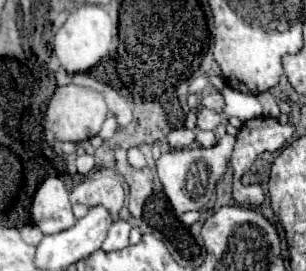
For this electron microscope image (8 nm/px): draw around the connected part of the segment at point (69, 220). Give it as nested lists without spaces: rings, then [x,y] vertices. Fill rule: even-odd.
[[[48,176],[34,194],[32,220],[44,234],[56,234],[72,228],[76,222],[64,182]]]

